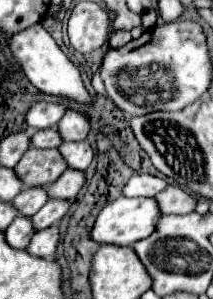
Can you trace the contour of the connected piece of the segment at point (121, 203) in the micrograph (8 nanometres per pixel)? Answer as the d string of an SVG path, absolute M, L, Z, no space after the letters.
M119 197L99 211L89 237L99 245L129 247L149 237L159 217L155 199Z

